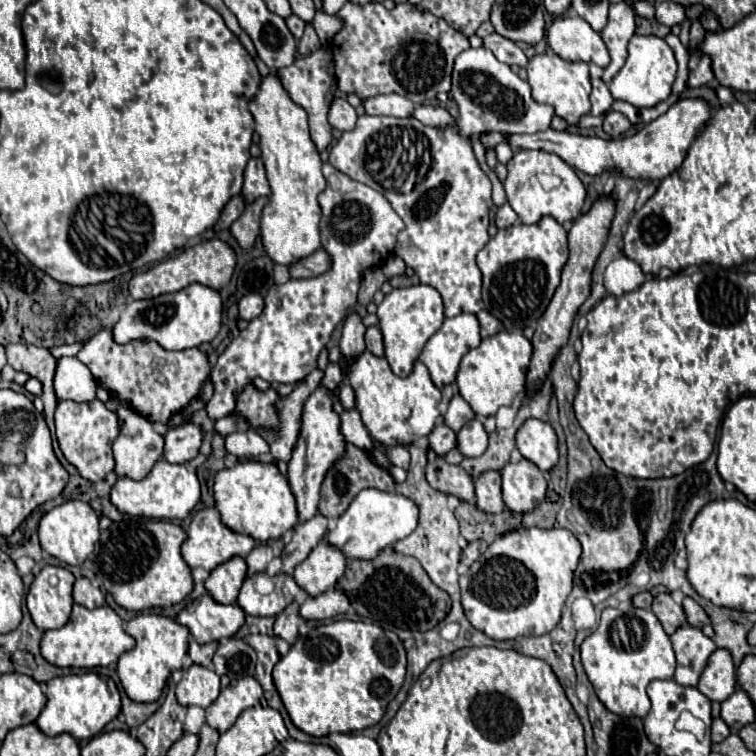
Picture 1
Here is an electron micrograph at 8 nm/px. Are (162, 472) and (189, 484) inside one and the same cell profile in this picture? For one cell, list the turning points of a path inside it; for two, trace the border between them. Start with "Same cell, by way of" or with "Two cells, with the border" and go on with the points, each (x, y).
Same cell, by way of (162, 482), (176, 502)

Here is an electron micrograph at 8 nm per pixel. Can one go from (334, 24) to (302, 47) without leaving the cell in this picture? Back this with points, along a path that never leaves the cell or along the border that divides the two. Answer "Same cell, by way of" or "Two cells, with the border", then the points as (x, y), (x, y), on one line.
Two cells, with the border (313, 22), (313, 25), (315, 26), (315, 31), (317, 32), (317, 35), (319, 36), (319, 39), (321, 39), (322, 44), (324, 46)

